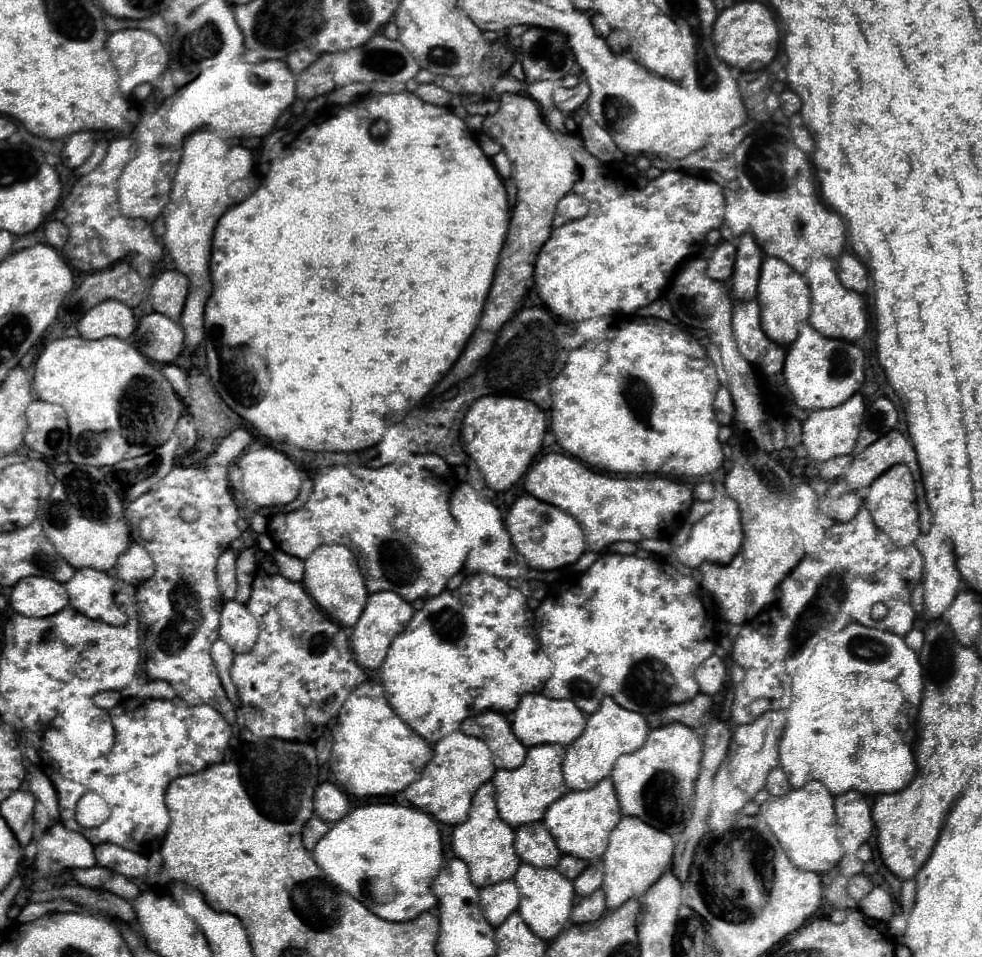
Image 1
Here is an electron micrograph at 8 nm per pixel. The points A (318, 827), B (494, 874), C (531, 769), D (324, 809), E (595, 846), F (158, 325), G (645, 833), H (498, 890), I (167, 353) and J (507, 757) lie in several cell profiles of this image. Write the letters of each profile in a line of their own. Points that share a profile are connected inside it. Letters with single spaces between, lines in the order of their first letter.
A
B
C
D
E
F I
G
H
J

